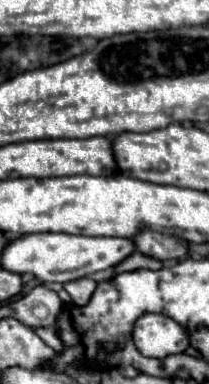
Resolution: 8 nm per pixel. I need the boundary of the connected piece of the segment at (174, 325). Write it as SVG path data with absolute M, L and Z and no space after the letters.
M143 313L133 325L135 347L145 357L167 357L173 353L183 353L189 345L185 329L167 315Z

